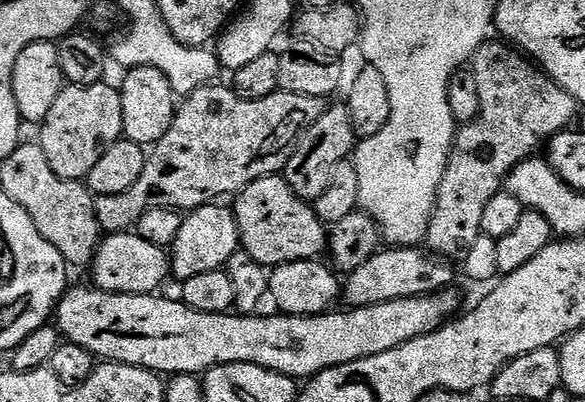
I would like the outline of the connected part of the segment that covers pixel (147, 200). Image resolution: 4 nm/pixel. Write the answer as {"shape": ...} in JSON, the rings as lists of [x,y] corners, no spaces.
{"shape":[[[207,85],[196,89],[181,100],[174,112],[174,120],[159,143],[149,148],[144,173],[140,181],[124,193],[99,195],[94,200],[98,226],[103,232],[115,235],[121,231],[137,228],[142,214],[153,207],[177,207],[189,213],[195,207],[213,204],[221,195],[237,196],[248,184],[266,175],[285,172],[286,163],[292,157],[298,136],[320,117],[324,117],[328,103],[325,98],[304,97],[304,93],[288,93],[281,89],[273,91],[268,97],[245,99],[237,95],[229,86]]]}

